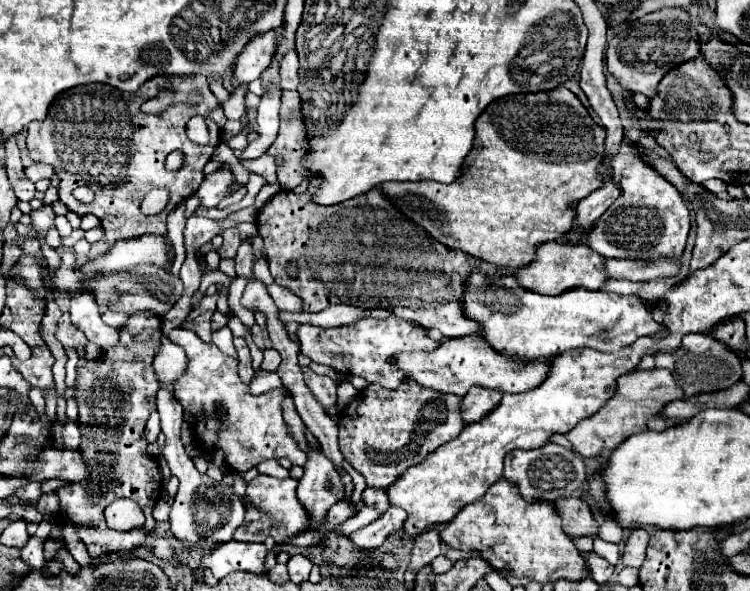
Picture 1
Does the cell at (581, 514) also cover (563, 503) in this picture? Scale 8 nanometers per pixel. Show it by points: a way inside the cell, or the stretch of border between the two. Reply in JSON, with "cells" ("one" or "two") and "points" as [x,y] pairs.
{"cells":"one","points":[[580,518]]}

